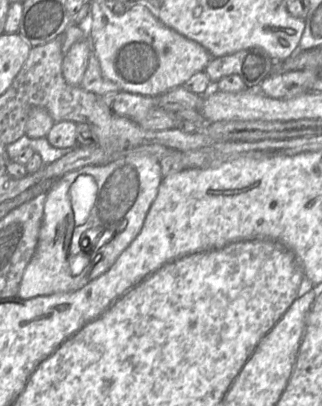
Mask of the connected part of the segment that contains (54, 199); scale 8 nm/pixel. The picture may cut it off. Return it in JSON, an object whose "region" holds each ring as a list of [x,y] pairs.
{"region":[[[127,155],[103,165],[86,165],[56,180],[46,193],[38,244],[25,268],[17,296],[20,299],[30,299],[74,292],[108,271],[140,233],[158,195],[163,180],[160,159],[152,155]]]}

